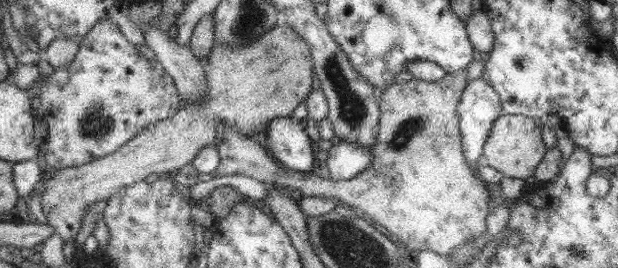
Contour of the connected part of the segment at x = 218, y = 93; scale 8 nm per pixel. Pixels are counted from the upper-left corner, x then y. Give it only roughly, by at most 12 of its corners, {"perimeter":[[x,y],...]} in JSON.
{"perimeter":[[275,26],[205,58],[206,96],[115,152],[55,169],[41,208],[64,241],[88,206],[191,165],[216,126],[293,114],[312,56]]}

